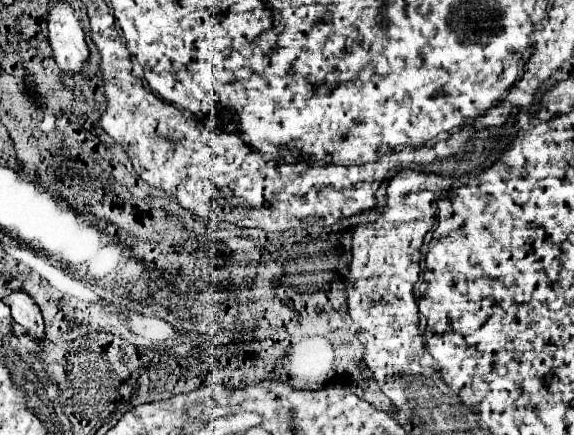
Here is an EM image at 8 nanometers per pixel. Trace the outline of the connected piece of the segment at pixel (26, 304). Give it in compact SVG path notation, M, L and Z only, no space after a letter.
M12 290L2 298L2 302L12 310L14 322L26 328L26 332L34 338L44 338L44 320L36 302L22 290Z

